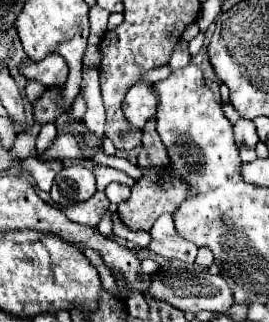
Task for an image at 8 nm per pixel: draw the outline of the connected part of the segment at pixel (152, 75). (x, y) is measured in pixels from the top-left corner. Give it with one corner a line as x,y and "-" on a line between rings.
163,65
163,67
157,67
157,69
147,71
147,73
143,75
143,79
145,79
145,81
151,81
151,83
157,83
157,81
163,81
165,77
169,77
169,73
171,73
171,67

